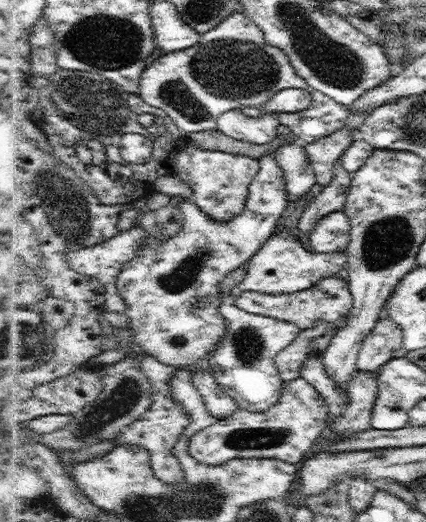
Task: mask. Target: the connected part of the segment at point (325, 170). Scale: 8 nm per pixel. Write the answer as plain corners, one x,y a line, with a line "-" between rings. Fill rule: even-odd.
347,125
334,135
319,139
305,147
314,164
319,185
327,188
335,181
335,169
339,159
354,145
357,138
353,129

